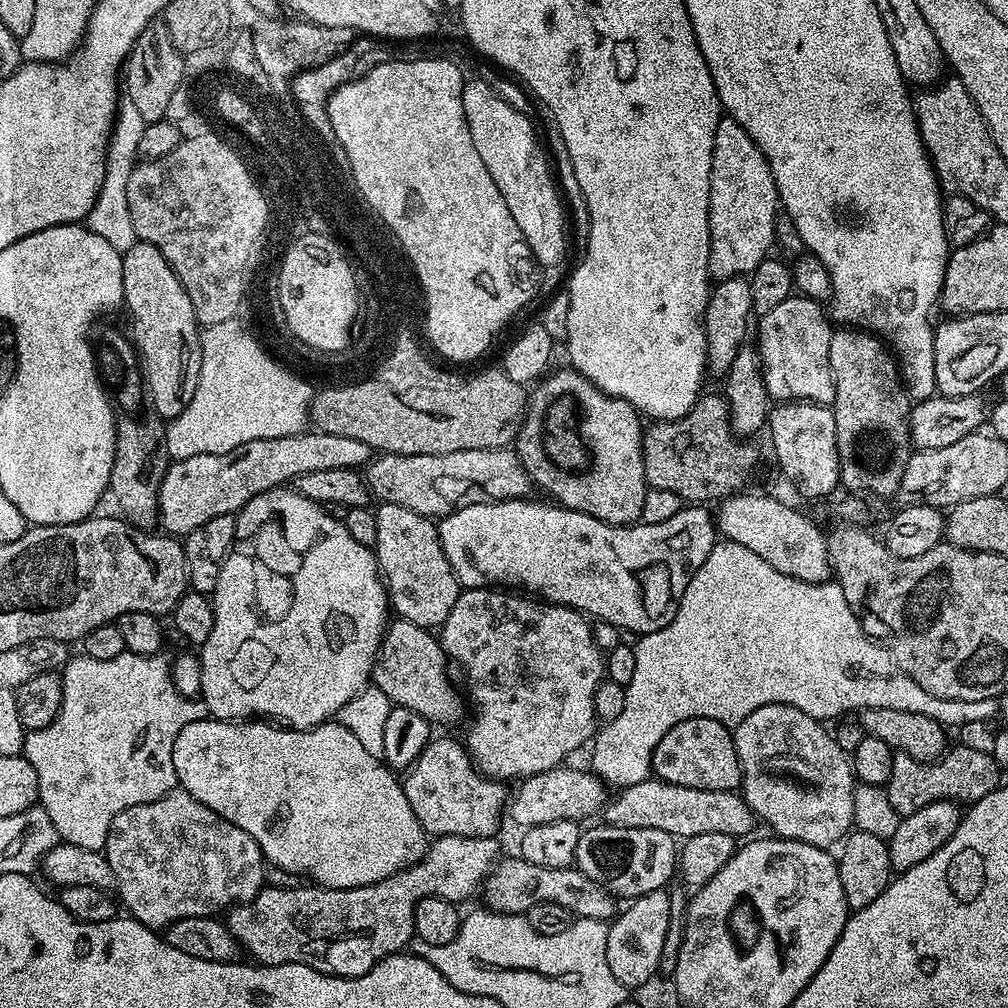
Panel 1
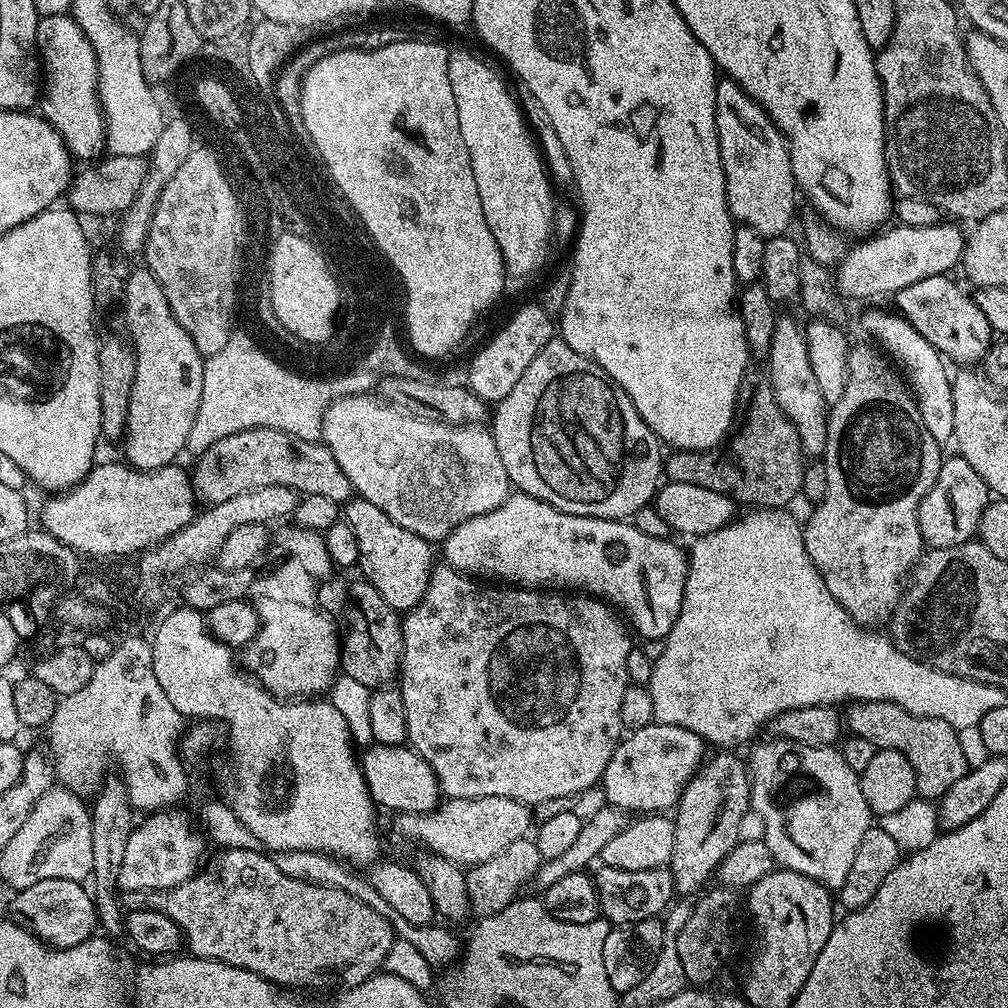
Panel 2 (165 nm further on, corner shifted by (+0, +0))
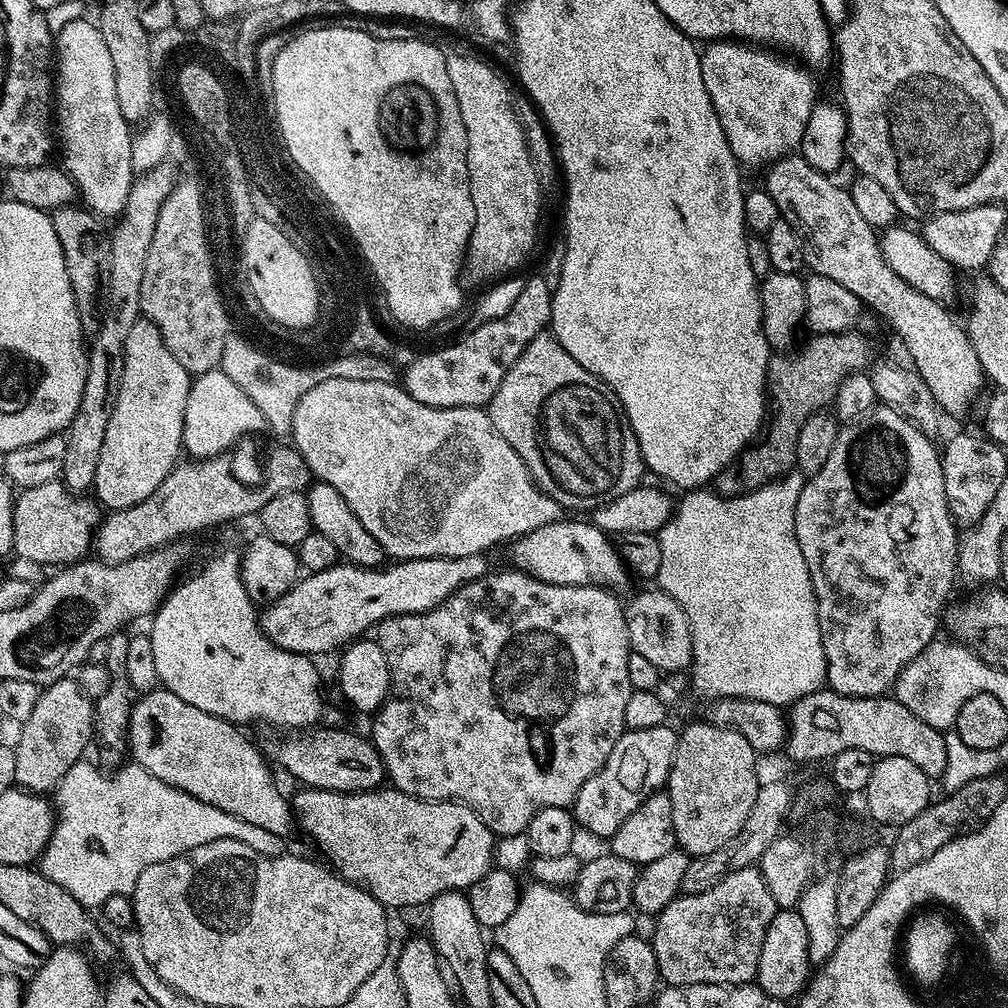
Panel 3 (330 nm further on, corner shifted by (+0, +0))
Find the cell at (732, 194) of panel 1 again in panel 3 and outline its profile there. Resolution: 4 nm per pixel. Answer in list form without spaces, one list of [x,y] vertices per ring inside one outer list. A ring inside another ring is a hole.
[[[714,40],[703,45],[700,65],[702,82],[706,82],[706,94],[710,94],[710,102],[718,114],[718,122],[722,122],[726,142],[730,142],[730,150],[734,150],[741,165],[748,167],[749,164],[752,168],[763,169],[799,149],[806,134],[806,122],[810,122],[810,114],[818,103],[816,80],[803,63],[764,46],[739,40]]]

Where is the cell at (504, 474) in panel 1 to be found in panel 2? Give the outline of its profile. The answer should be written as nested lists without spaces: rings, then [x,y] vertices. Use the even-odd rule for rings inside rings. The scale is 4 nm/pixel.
[[[251,428],[230,434],[195,457],[196,469],[191,469],[192,487],[205,505],[226,502],[234,494],[258,490],[258,486],[290,486],[295,492],[309,496],[322,494],[330,502],[343,505],[353,499],[350,478],[342,474],[342,466],[322,442],[303,440],[273,428]]]

